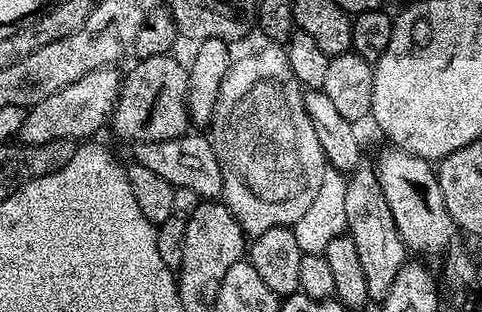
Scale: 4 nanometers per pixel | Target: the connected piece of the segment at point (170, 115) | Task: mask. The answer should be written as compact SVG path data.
M164 54L140 59L130 74L124 75L113 109L111 130L130 144L175 140L190 129L188 112L189 71L177 56Z

